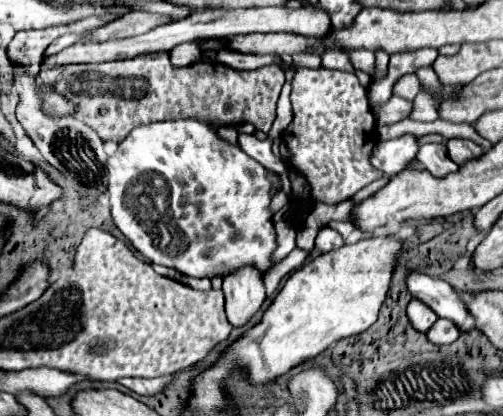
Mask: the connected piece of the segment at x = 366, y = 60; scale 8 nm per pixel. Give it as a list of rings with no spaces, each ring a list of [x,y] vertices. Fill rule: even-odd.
[[[357,48],[357,50],[347,50],[345,54],[349,56],[349,60],[353,62],[353,66],[355,66],[357,70],[367,72],[369,76],[373,74],[373,66],[375,66],[375,54],[373,54],[371,50]]]

